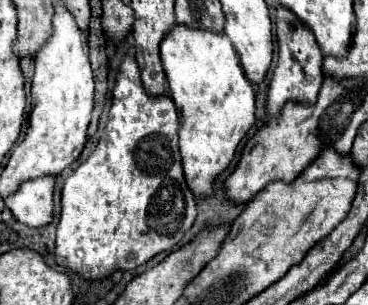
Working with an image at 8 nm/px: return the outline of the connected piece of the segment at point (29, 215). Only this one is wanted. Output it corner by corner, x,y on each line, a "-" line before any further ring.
50,174
22,182
14,194
4,198
4,202
18,222
36,228
52,220
52,194
54,176

